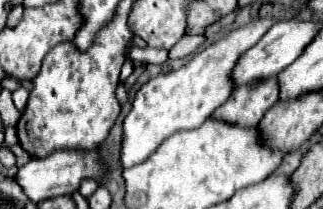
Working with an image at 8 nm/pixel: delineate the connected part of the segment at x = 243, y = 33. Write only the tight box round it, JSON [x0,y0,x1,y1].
[119,19,275,169]

